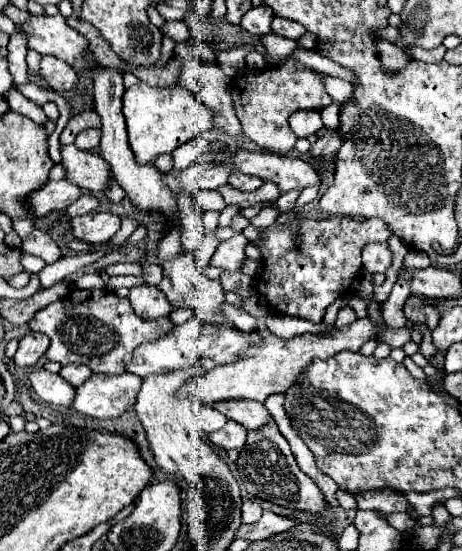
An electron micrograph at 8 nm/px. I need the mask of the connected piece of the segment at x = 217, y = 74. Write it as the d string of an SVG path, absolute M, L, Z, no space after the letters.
M184 42L176 44L174 54L184 60L184 64L182 64L182 74L180 74L178 82L180 82L182 86L188 86L204 106L210 106L210 110L212 110L212 114L214 114L214 118L212 118L212 124L214 124L212 130L220 130L220 132L224 132L226 136L244 136L242 124L240 124L240 120L236 118L234 104L232 104L232 96L230 96L230 78L222 72L222 68L220 68L220 66L210 66L210 68L202 66L202 64L200 64L200 58L194 56L192 50L190 50L190 46L184 44Z

